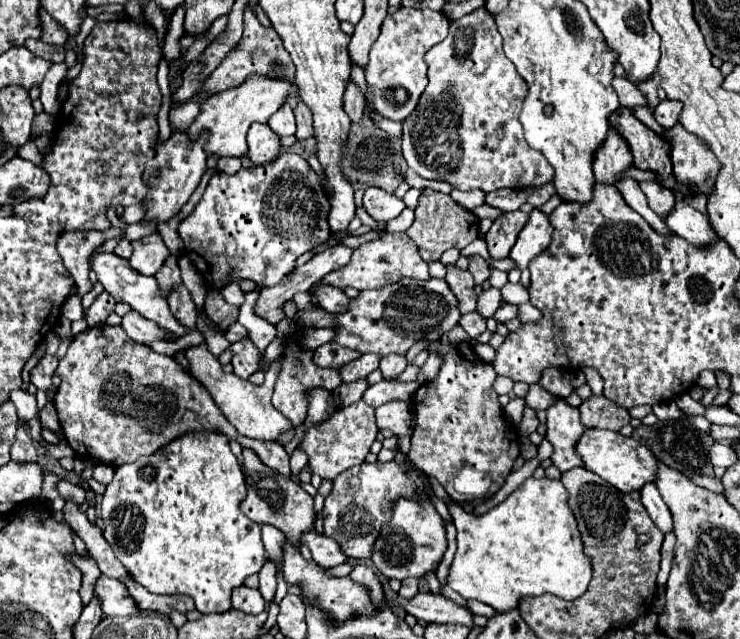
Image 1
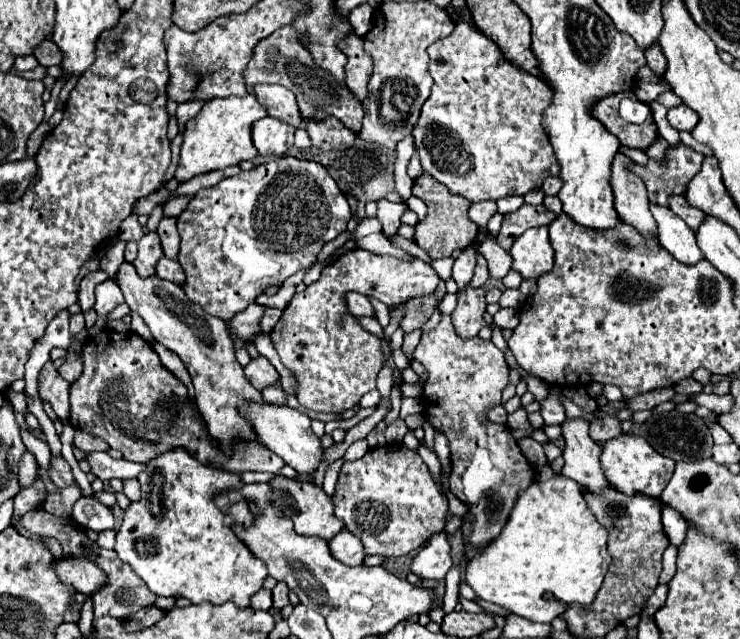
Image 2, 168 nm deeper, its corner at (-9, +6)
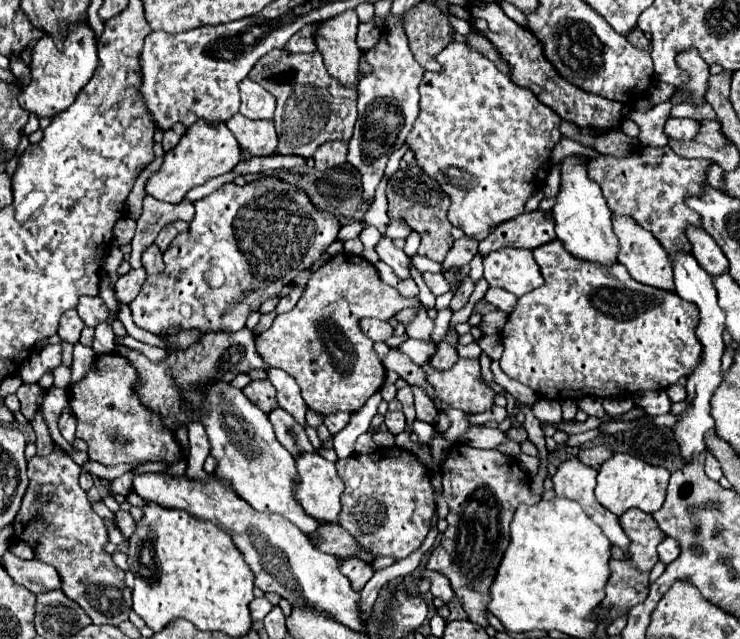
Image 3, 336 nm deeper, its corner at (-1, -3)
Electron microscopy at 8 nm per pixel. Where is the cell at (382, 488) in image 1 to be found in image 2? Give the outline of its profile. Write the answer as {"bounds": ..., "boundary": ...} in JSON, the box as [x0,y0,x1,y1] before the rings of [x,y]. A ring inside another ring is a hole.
{"bounds":[333,443,447,557],"boundary":[[[401,443],[399,447],[385,445],[369,449],[361,459],[345,461],[339,473],[333,505],[335,505],[335,517],[343,519],[345,529],[361,539],[365,555],[383,555],[383,557],[399,557],[419,549],[425,543],[423,539],[445,527],[445,515],[447,515],[447,499],[441,497],[427,465],[423,463],[417,451],[405,449]]]}

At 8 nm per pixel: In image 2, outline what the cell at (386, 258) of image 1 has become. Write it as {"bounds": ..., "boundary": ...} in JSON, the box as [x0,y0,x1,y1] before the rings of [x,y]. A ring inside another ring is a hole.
{"bounds":[271,247,439,413],"boundary":[[[357,247],[323,269],[319,281],[295,293],[283,317],[273,327],[271,339],[281,363],[295,375],[299,405],[323,413],[341,413],[351,409],[367,391],[375,389],[375,377],[383,367],[381,341],[371,333],[361,333],[361,325],[347,311],[347,291],[375,297],[385,305],[395,305],[409,297],[433,293],[437,283],[439,275],[435,269],[419,257],[403,261],[393,255],[375,255]]]}

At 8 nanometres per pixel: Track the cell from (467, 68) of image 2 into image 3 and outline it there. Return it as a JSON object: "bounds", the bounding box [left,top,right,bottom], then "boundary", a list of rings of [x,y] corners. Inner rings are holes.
{"bounds":[407,42,561,242],"boundary":[[[451,42],[435,56],[435,60],[443,66],[443,70],[423,74],[423,82],[419,86],[421,110],[413,130],[407,136],[407,144],[415,152],[417,164],[431,178],[435,178],[443,192],[451,198],[449,222],[461,228],[467,238],[481,242],[497,224],[523,214],[527,198],[543,184],[551,166],[551,150],[561,138],[561,118],[551,108],[541,104],[535,94],[517,86],[509,76],[501,74],[489,58],[467,44]]]}

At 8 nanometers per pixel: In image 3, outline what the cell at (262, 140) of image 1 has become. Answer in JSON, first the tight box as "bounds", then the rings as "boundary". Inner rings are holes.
{"bounds":[227,114,277,156],"boundary":[[[235,114],[227,128],[237,138],[239,146],[253,156],[271,156],[277,146],[277,134],[271,120],[249,120],[243,114]]]}

